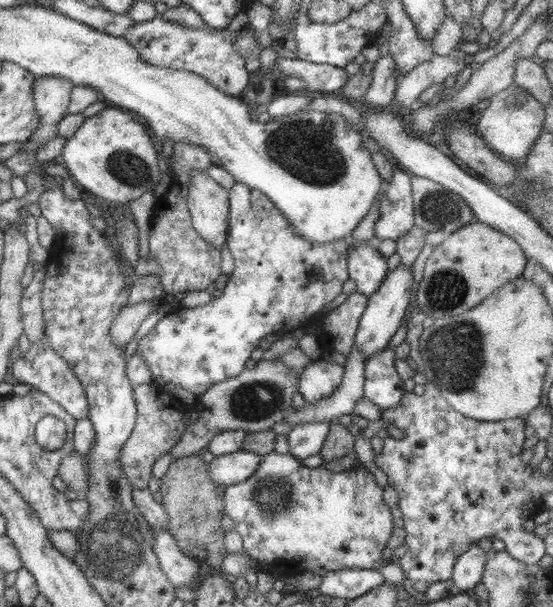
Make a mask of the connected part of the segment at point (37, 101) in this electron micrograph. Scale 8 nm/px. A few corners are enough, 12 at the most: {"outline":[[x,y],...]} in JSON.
{"outline":[[60,76],[34,77],[40,147],[57,134],[73,85]]}

